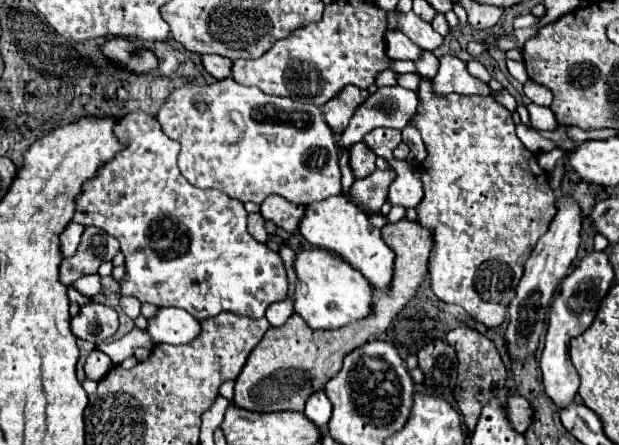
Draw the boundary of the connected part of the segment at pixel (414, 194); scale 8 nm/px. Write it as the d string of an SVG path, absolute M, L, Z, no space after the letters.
M376 149L372 150L378 157L390 161L390 165L396 171L396 179L390 183L390 189L388 189L388 203L402 205L402 207L416 207L424 195L418 171L412 169L410 163L395 159L391 151L390 155L380 155Z

